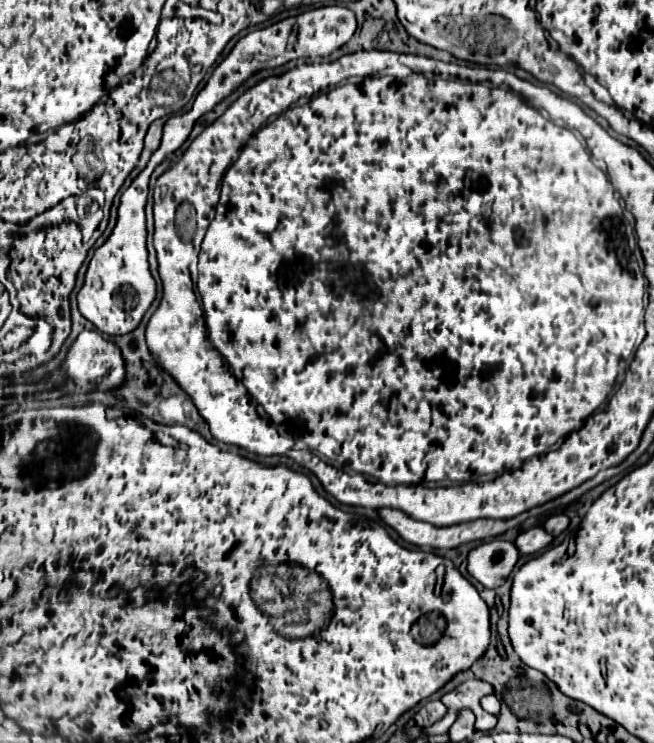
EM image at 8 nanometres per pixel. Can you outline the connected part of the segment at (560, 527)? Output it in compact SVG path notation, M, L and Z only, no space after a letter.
M550 515L542 527L550 533L550 535L560 535L566 527L568 527L568 517L566 515Z

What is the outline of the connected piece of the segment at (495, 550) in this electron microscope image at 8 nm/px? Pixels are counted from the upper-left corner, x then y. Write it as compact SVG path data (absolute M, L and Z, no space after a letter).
M488 541L480 543L468 553L468 573L484 587L496 589L512 573L518 563L518 549L510 541Z

